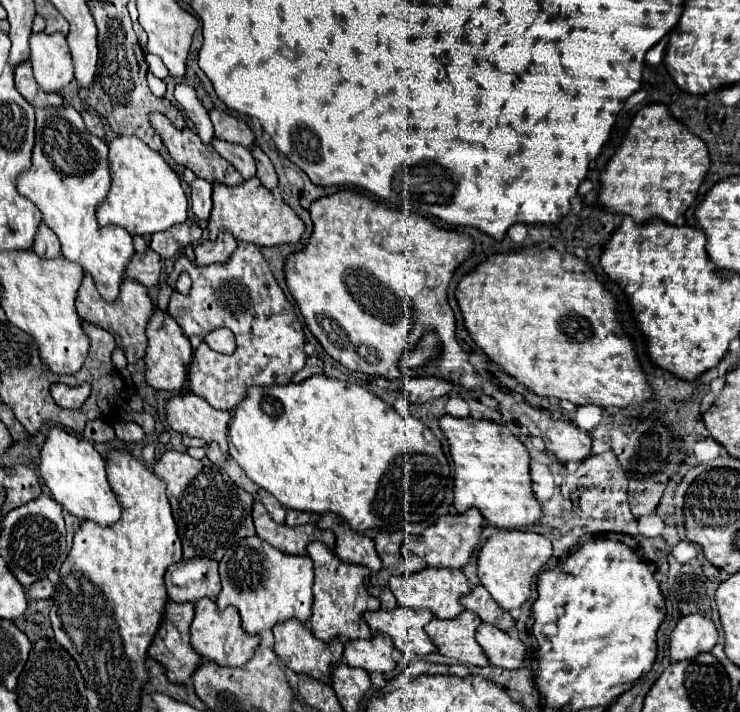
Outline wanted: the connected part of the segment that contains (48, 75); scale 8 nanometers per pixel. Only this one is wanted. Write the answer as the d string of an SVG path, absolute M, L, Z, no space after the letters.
M33 33L29 57L35 81L43 91L59 93L73 81L73 63L63 33Z

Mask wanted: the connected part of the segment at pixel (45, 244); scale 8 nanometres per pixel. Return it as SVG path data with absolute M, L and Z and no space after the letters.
M41 223L39 225L39 231L33 239L33 251L39 255L39 257L59 257L61 255L61 249L59 249L59 241L57 241L57 235L51 233L51 229Z

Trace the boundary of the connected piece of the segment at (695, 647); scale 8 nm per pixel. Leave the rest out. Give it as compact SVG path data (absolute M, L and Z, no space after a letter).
M693 613L677 621L669 637L669 655L671 661L693 659L699 653L711 651L719 639L719 633L711 619Z

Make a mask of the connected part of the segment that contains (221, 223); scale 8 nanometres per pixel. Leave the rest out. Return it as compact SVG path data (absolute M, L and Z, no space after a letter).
M257 177L245 179L241 185L223 185L213 183L213 209L207 221L209 239L215 241L219 229L227 229L233 233L237 241L255 243L259 247L271 247L281 243L297 243L301 233L305 231L305 223L295 215L295 211L279 197L275 197L269 189L261 185Z

